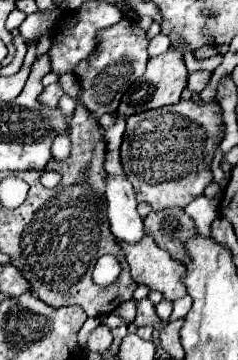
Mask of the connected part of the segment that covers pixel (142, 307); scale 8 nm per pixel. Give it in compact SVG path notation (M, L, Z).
M143 299L143 301L137 301L137 319L135 319L135 325L137 327L145 327L145 325L151 325L155 327L161 319L155 315L155 309L153 309L153 303L149 299Z

